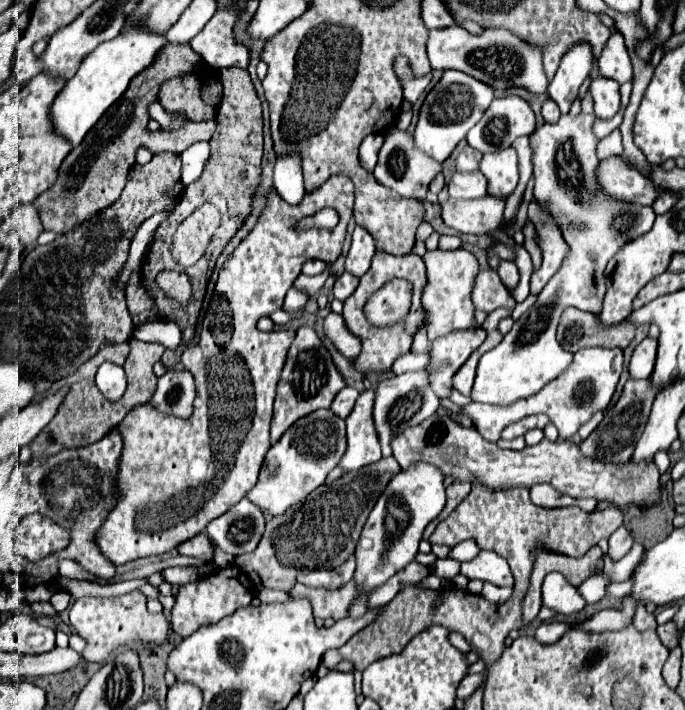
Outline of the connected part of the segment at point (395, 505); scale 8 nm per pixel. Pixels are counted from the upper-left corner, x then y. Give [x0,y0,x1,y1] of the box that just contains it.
[348,464,444,618]

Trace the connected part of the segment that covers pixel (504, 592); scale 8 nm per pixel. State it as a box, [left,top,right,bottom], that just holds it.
[482,582,514,602]

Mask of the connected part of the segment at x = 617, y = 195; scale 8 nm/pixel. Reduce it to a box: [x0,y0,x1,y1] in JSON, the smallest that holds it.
[596,156,656,204]

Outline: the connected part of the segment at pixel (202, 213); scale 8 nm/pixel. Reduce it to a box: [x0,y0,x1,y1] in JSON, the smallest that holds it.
[172,204,220,268]

